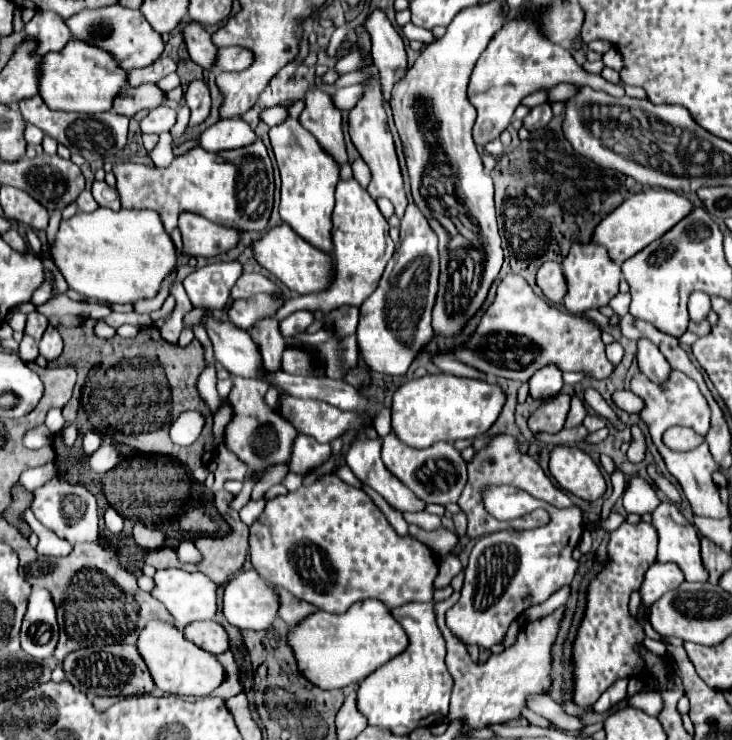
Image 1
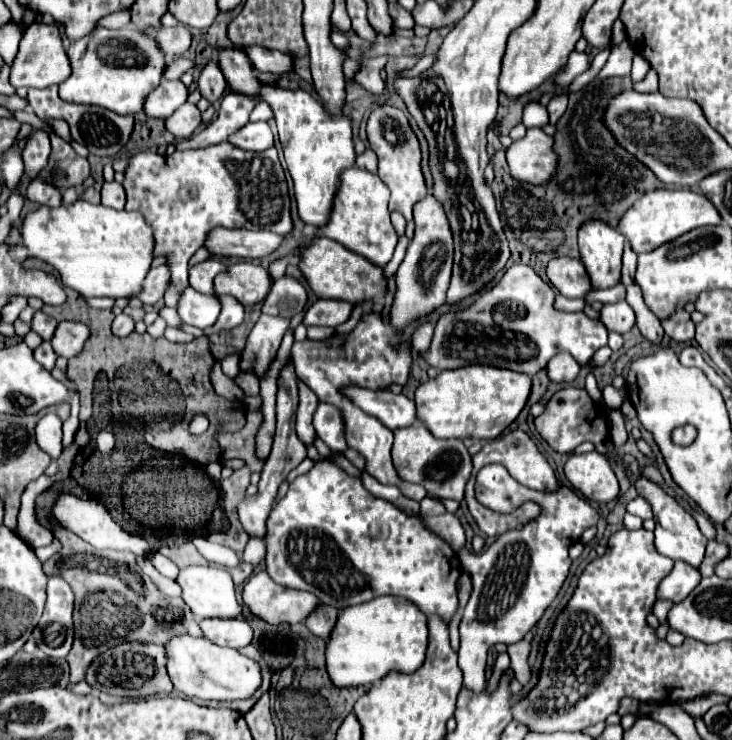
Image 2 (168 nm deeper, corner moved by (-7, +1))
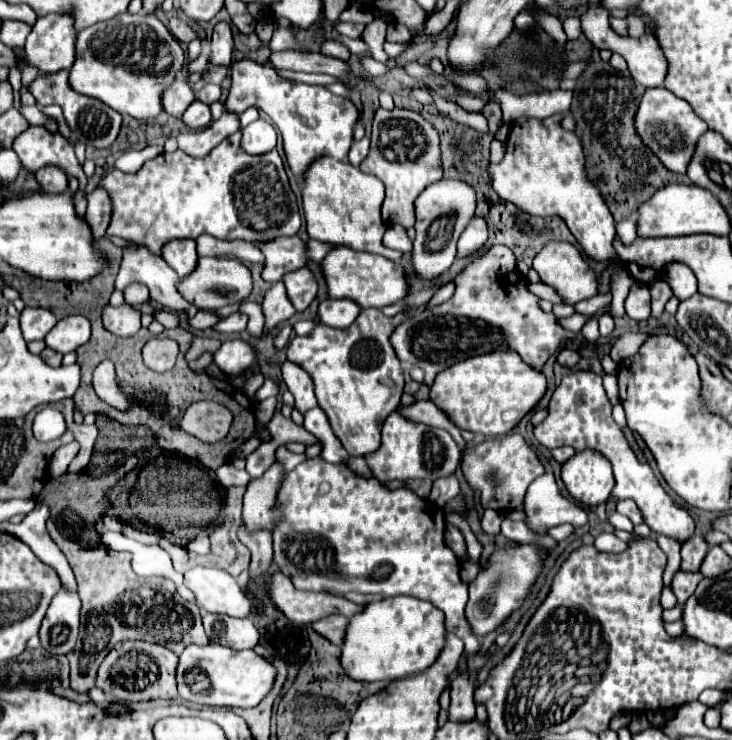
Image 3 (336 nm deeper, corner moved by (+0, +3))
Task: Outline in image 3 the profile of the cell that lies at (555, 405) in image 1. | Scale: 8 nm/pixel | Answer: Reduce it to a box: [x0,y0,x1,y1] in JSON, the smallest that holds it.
[535,371,695,543]

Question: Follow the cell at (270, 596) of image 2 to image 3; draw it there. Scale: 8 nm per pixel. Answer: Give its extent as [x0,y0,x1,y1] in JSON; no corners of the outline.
[267,573,361,625]

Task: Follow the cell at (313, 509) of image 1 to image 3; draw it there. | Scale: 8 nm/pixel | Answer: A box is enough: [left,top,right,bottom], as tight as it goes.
[273,457,479,657]

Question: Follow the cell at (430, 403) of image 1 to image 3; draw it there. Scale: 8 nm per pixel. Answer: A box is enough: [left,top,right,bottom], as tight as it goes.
[431,351,545,437]

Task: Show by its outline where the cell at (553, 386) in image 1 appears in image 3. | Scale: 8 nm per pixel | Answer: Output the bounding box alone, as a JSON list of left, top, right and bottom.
[557,349,581,367]

